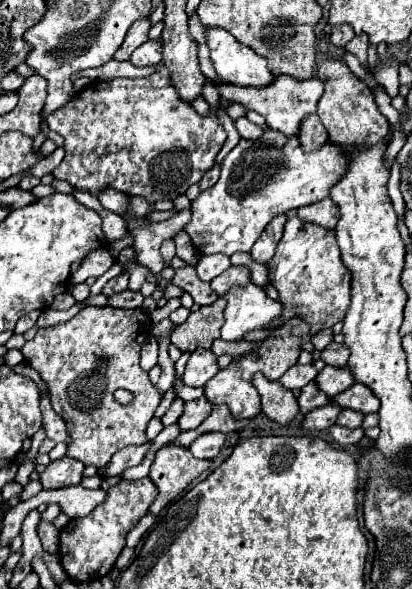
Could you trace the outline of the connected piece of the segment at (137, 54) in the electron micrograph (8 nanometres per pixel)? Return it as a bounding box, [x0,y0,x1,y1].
[131,40,161,66]

